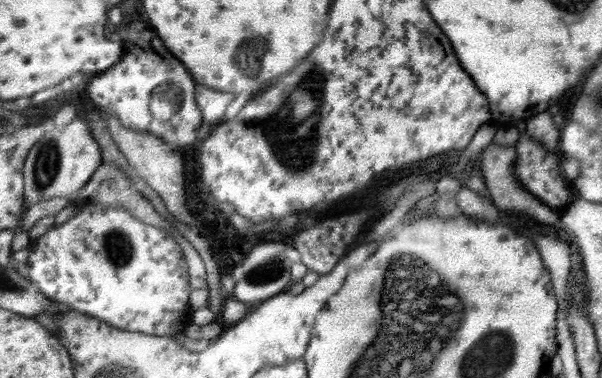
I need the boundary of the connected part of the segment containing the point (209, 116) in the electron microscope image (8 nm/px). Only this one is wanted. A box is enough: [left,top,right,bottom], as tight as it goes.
[194,83,235,125]

